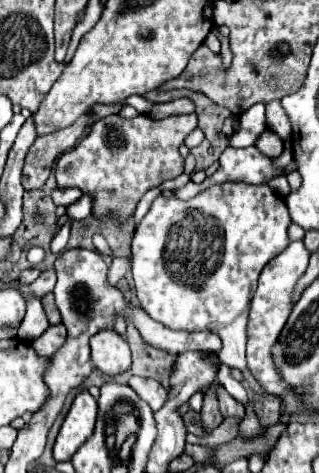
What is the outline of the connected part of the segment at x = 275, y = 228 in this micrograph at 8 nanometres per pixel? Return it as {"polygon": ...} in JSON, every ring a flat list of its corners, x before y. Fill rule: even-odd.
{"polygon":[[223,182,223,184,215,184,207,190,203,190,199,196,183,202,179,198,165,198,165,196,159,196,155,198,155,202,151,204,149,212,143,216,141,224,139,224,139,230,133,238,133,280,135,280,135,290,137,290,137,300,139,304,149,312,149,316,161,324,165,324,167,328,173,328,173,330,185,330,185,332,199,332,199,330,209,330,209,332,215,332,221,340,223,340,223,348,219,350,219,356,221,356,221,362,223,364,229,364,231,368,239,368,245,372,245,382,249,388,257,390,257,392,263,392,261,386,257,384,257,380,251,376,251,372,247,370,247,364,245,364,245,344,247,344,247,316,249,316,249,304,251,304,251,298,253,298,253,292,257,290,257,278,263,270,263,266,275,258,279,252,283,252,289,244,289,238,287,238,287,226,291,222,291,216,289,216,289,210,285,208,285,200,275,192,271,190,269,186,265,184,259,184,259,186,251,186,251,184,243,184,243,182],[191,212,199,212,203,216,209,216,209,218,189,218]]}

